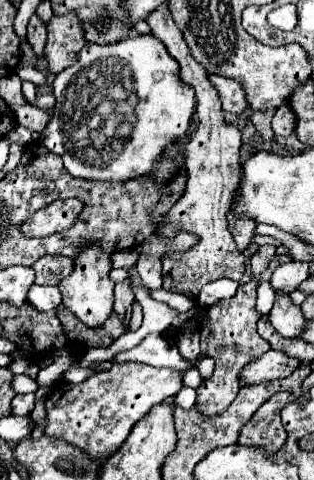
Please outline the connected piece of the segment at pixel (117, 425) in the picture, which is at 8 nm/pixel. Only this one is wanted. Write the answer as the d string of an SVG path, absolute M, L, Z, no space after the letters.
M114 363L110 371L100 371L80 385L54 385L46 401L46 435L62 437L66 443L86 449L90 457L104 463L154 405L174 397L184 387L182 375L178 369L158 369L144 363Z

